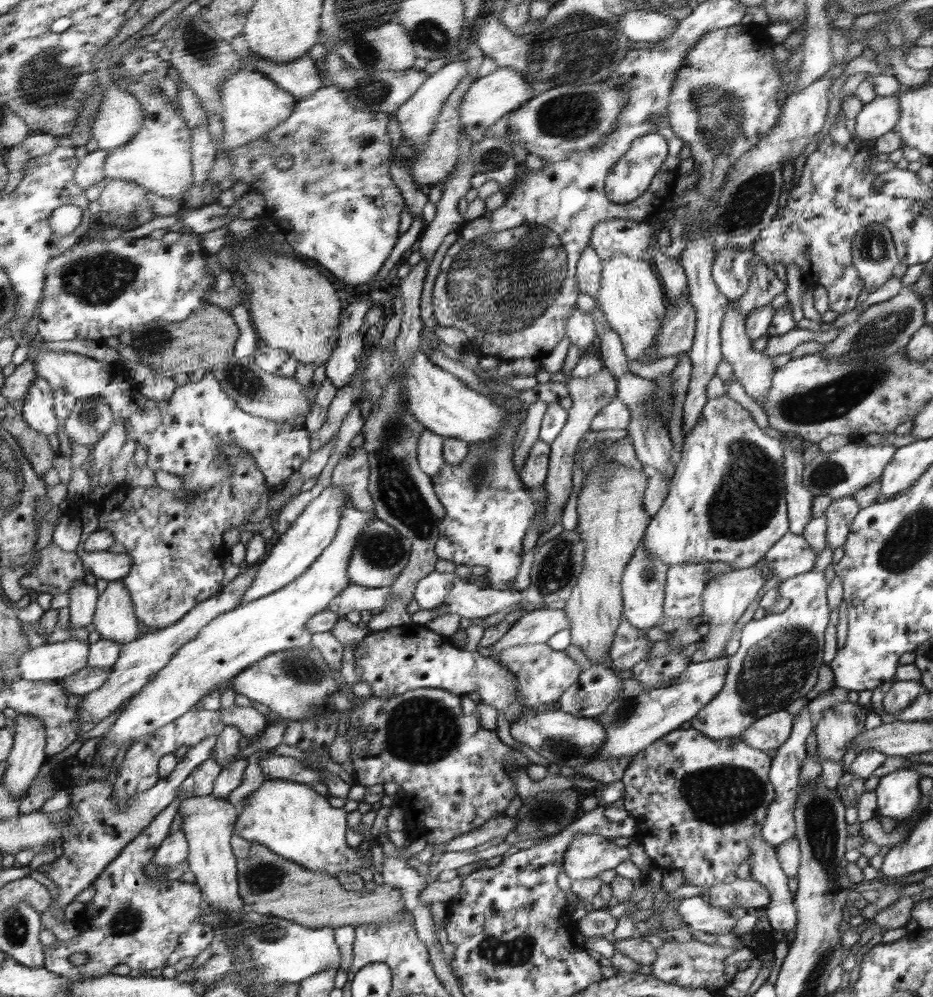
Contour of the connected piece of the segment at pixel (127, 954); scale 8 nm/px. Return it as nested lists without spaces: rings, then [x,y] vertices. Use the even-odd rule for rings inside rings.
[[[210,758],[208,761],[205,761],[201,766],[198,766],[197,770],[194,770],[191,773],[191,776],[183,783],[180,792],[180,800],[174,800],[172,804],[168,806],[164,811],[161,811],[155,818],[150,822],[150,825],[147,828],[144,828],[143,832],[140,832],[139,836],[136,836],[136,839],[132,840],[130,844],[126,845],[126,848],[118,854],[118,858],[114,860],[114,862],[110,862],[104,870],[100,872],[97,880],[91,885],[95,888],[95,898],[88,904],[86,904],[86,908],[82,912],[79,912],[77,918],[73,921],[78,926],[78,936],[74,936],[74,938],[70,938],[70,940],[64,942],[59,941],[56,946],[46,946],[44,947],[45,961],[44,968],[48,969],[50,972],[55,972],[58,976],[62,976],[66,979],[80,979],[82,975],[84,977],[100,977],[102,975],[108,975],[116,964],[126,964],[129,966],[131,970],[156,970],[156,968],[166,968],[166,966],[175,966],[176,962],[178,962],[181,958],[186,957],[196,957],[200,955],[202,952],[206,951],[210,946],[209,944],[212,942],[212,939],[215,937],[215,929],[212,928],[210,924],[204,924],[204,922],[200,922],[200,911],[202,911],[202,903],[203,903],[203,894],[200,891],[198,884],[188,884],[188,882],[181,881],[158,881],[157,876],[150,878],[150,876],[146,876],[144,872],[142,872],[142,866],[144,864],[148,864],[152,858],[156,856],[156,850],[159,850],[160,845],[164,842],[164,838],[166,838],[166,834],[168,834],[168,828],[170,828],[170,824],[172,824],[172,820],[176,818],[176,810],[179,810],[179,802],[185,798],[185,796],[206,796],[211,795],[213,790],[214,782],[218,777],[218,774],[223,770],[222,767],[218,765],[218,762],[214,758]],[[72,954],[88,954],[88,961],[84,963],[84,965],[72,965],[70,963],[70,956]]]

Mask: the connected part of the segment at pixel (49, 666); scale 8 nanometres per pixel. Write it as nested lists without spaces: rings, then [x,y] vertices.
[[[73,638],[68,642],[45,642],[24,651],[18,669],[22,672],[22,679],[59,681],[86,667],[89,652],[88,641]]]

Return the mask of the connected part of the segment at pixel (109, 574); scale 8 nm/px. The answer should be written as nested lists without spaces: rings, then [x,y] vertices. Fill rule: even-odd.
[[[82,546],[75,552],[83,562],[83,568],[88,568],[90,574],[97,579],[107,581],[120,580],[128,574],[132,568],[131,559],[126,554],[114,554],[114,552],[84,552]]]

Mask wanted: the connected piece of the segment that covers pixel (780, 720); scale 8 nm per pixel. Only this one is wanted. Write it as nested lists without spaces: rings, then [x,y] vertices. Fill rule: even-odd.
[[[783,710],[766,715],[744,729],[741,739],[754,749],[768,753],[772,749],[783,747],[791,736],[795,716]]]

